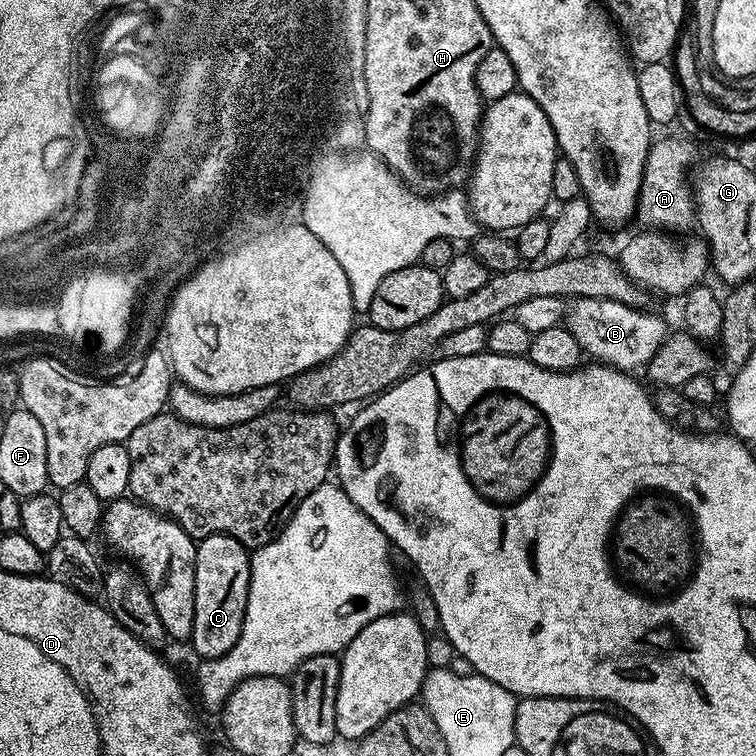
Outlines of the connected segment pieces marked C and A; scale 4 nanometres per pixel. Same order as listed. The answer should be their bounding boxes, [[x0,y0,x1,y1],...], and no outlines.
[[190,534,250,660],[635,135,697,234]]

